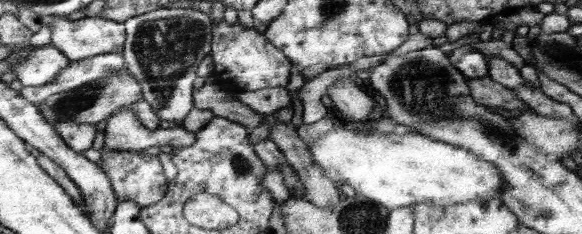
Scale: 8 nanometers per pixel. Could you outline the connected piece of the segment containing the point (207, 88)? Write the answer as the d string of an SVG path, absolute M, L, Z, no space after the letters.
M211 81L203 84L203 87L194 89L192 102L197 109L209 109L214 116L239 122L247 129L263 125L263 116L261 114L252 111L235 97L232 98L221 85Z

